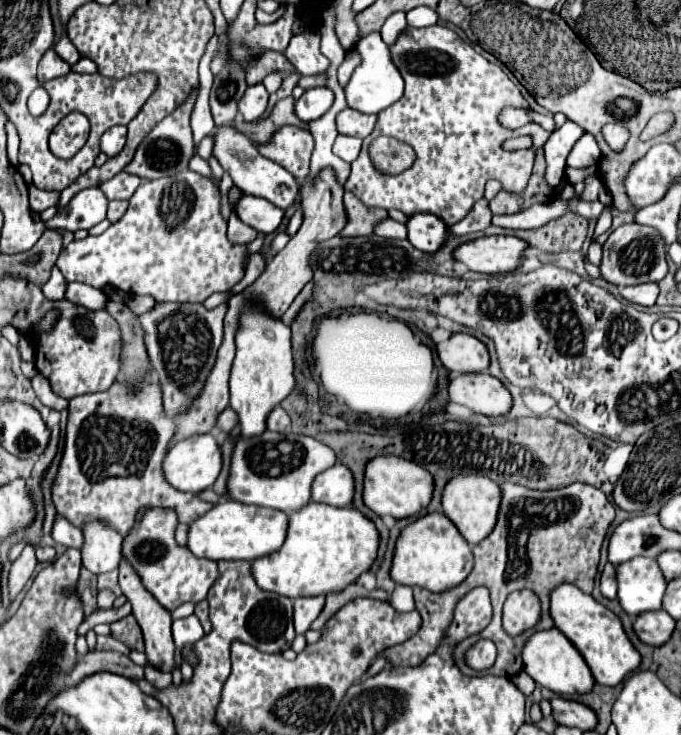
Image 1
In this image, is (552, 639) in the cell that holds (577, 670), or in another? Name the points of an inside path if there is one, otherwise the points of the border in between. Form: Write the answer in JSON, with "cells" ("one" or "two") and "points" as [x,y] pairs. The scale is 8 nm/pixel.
{"cells":"one","points":[[569,652]]}

